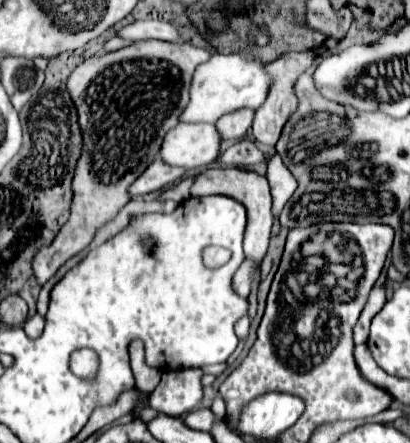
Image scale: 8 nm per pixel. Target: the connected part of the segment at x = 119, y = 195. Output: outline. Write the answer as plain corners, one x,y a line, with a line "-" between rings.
141,40
131,46
125,46
115,52
107,52
101,56
91,56
83,60
67,78
67,92
77,108
79,128
83,136
83,156
75,166
73,174
73,200
71,200
71,216
69,228
61,228
51,246
35,252
33,258
33,276
39,284
45,284
57,270
63,266
73,254
81,252
91,240
95,230
109,222
131,198
127,188
135,178
153,162
159,154
159,146
163,142
165,132
169,132
179,114
189,102
189,84
195,68
209,58
203,48
191,46
187,42
163,42
163,40

